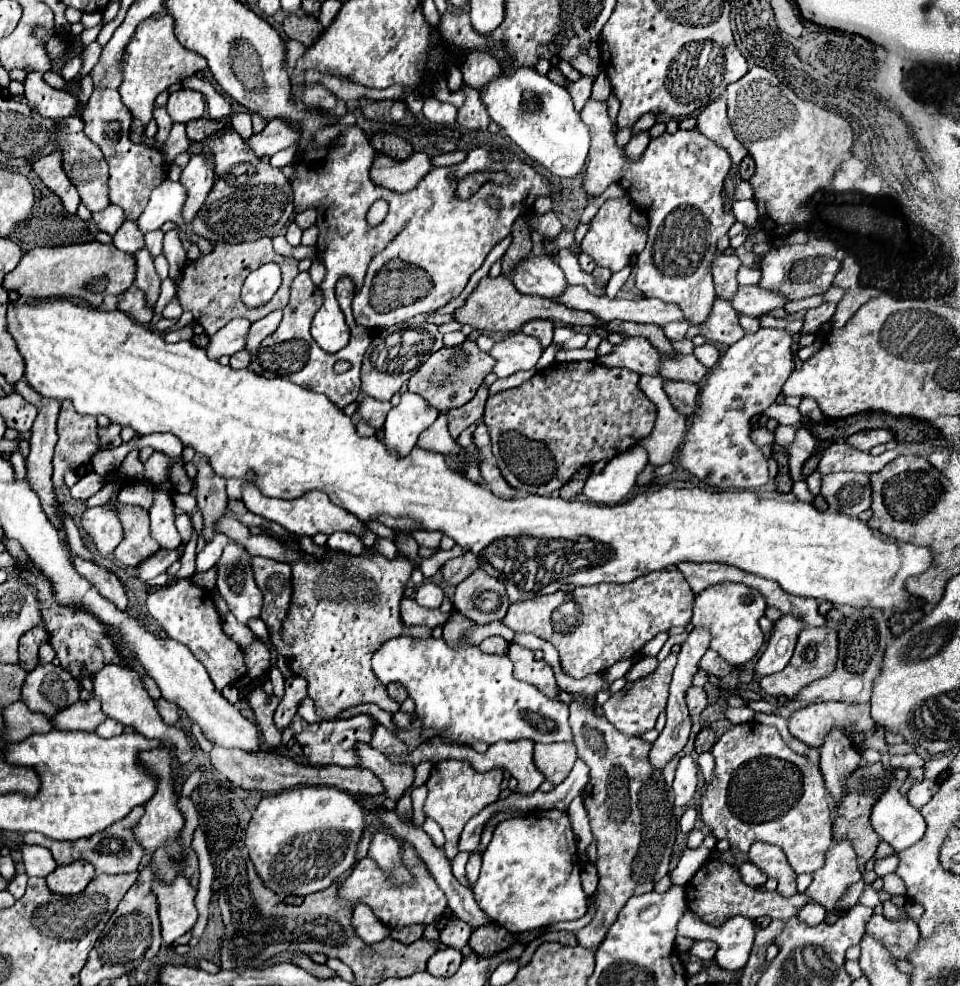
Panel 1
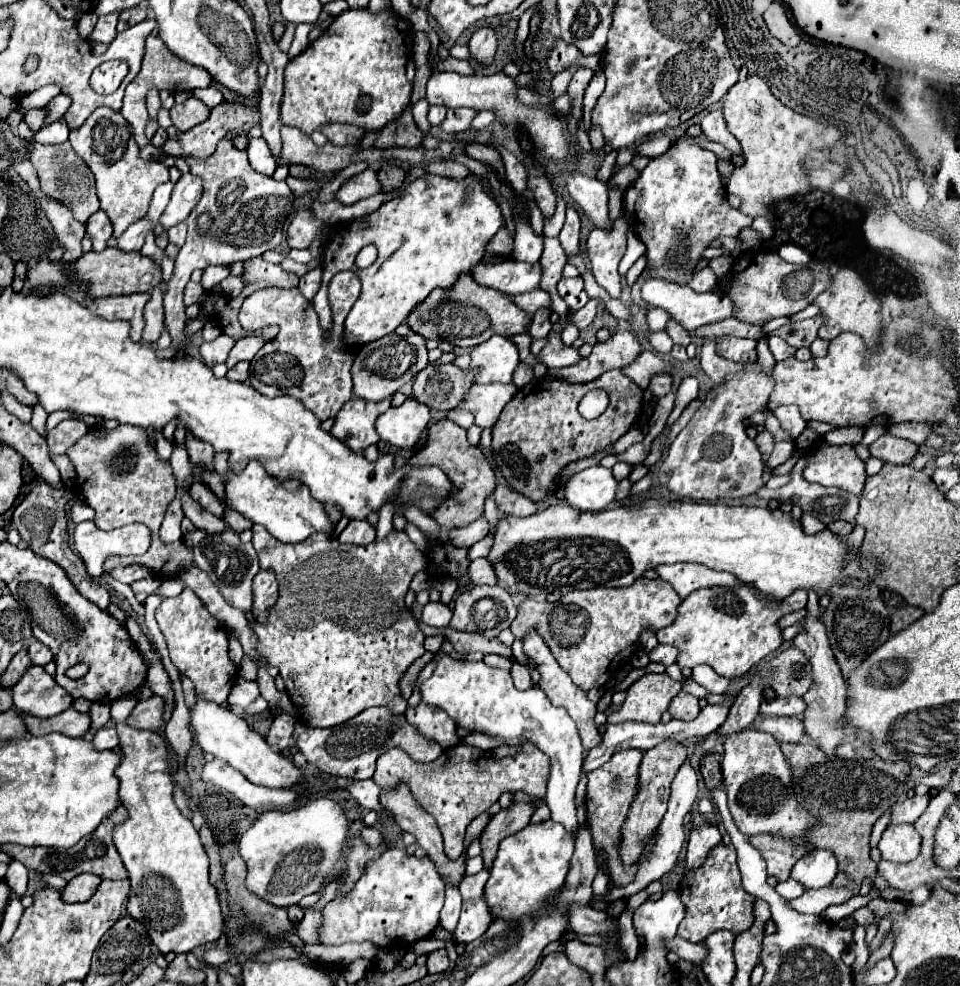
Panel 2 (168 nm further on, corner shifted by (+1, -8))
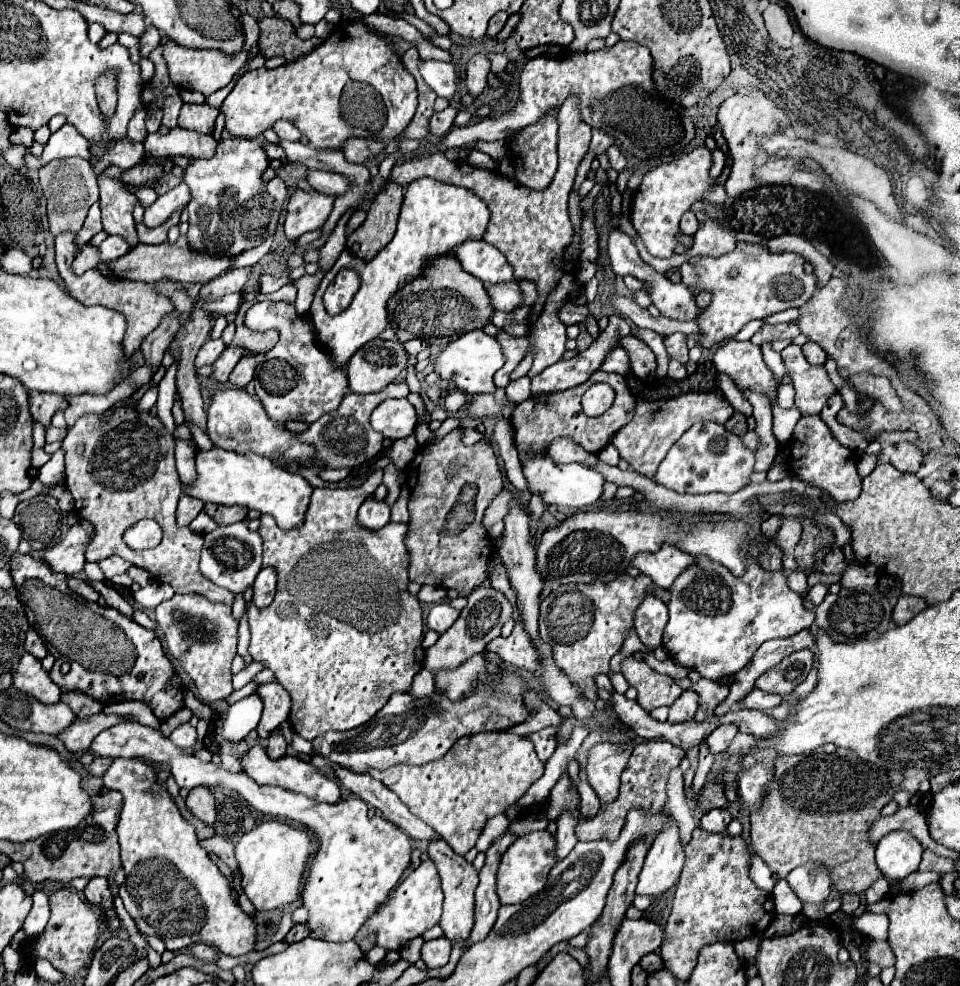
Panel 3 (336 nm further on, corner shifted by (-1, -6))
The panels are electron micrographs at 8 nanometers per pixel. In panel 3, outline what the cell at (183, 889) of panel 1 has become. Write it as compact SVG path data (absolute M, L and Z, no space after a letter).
M113 759L103 773L107 789L123 793L125 803L117 825L125 881L119 895L143 935L159 937L169 951L207 943L225 955L239 957L253 951L257 923L231 897L229 879L219 873L207 851L197 843L189 825L165 785L155 781L155 769L139 759Z

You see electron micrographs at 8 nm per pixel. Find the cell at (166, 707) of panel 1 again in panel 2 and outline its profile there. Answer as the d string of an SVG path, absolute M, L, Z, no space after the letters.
M153 695L147 701L139 701L133 713L129 715L129 725L135 729L153 729L159 731L165 713L165 701L159 695Z

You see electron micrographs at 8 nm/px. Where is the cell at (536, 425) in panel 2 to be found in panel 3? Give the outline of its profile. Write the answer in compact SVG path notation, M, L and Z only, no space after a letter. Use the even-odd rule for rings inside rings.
M595 371L583 385L577 385L577 387L567 389L563 393L535 395L535 397L529 397L527 401L519 403L515 413L513 413L513 419L511 419L513 439L515 439L515 445L517 445L519 453L525 453L525 449L531 449L531 451L537 451L537 453L545 453L549 441L553 441L557 437L571 437L575 443L583 445L585 451L599 453L611 441L611 435L615 435L621 427L625 427L631 421L633 409L635 409L635 397L629 393L625 377L619 375L619 373ZM595 383L615 385L617 397L615 397L615 403L607 409L605 415L587 417L583 413L583 409L581 409L581 395Z

